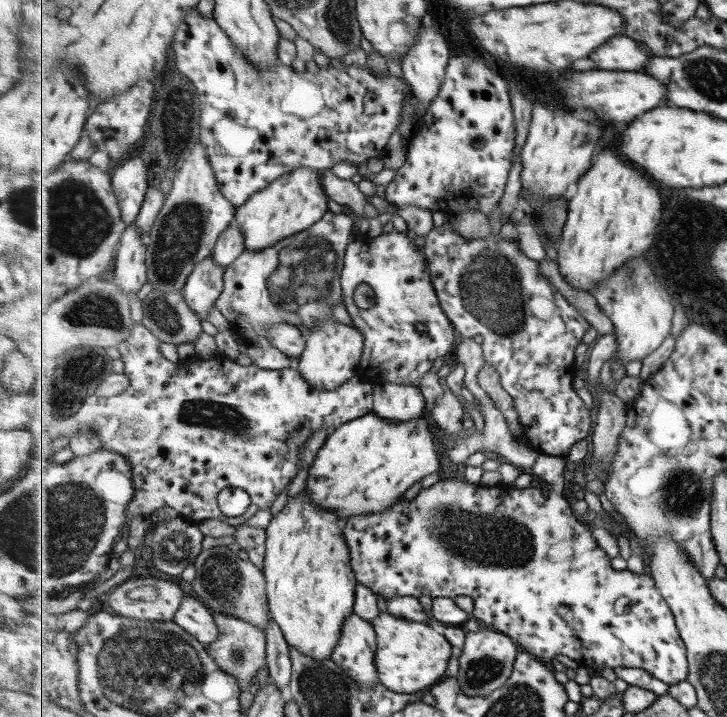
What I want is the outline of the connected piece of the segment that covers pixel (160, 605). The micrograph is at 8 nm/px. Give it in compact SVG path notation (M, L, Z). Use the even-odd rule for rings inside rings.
M139 576L118 585L109 594L107 604L115 613L129 619L168 622L174 620L186 598L185 590L179 584L150 576Z

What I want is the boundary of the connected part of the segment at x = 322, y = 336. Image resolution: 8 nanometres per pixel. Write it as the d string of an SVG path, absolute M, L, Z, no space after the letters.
M332 317L331 321L323 321L316 325L315 330L306 337L306 350L299 357L298 371L309 384L319 390L337 390L357 374L366 347L366 336L363 336L362 329L358 328L358 325L354 323L345 325L335 321Z

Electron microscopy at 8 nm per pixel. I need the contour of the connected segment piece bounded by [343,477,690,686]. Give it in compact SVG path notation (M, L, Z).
M453 477L437 481L428 489L421 489L413 500L402 499L385 512L352 516L345 520L343 529L347 544L350 545L352 564L358 582L371 589L375 595L379 594L385 601L399 596L413 596L417 599L431 596L434 600L443 597L454 599L463 594L463 596L471 597L474 602L475 620L478 619L492 626L496 632L507 634L513 641L518 642L522 650L546 663L555 660L559 655L564 655L585 669L594 666L599 670L604 668L615 670L617 667L641 668L670 686L688 680L690 662L687 658L686 645L680 636L674 613L663 599L654 577L646 573L637 575L628 569L615 570L611 566L609 554L597 544L597 538L591 534L591 527L583 523L573 512L571 502L563 494L561 496L557 492L551 492L548 496L541 488L528 486L525 489L518 489L504 482L492 487L483 487L479 483Z

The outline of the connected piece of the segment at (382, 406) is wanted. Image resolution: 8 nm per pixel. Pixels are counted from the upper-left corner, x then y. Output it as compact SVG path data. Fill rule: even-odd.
M384 381L381 384L374 384L373 411L385 420L395 422L407 422L415 418L420 418L425 412L427 401L422 393L421 387L416 387L414 383L395 384L394 382Z

